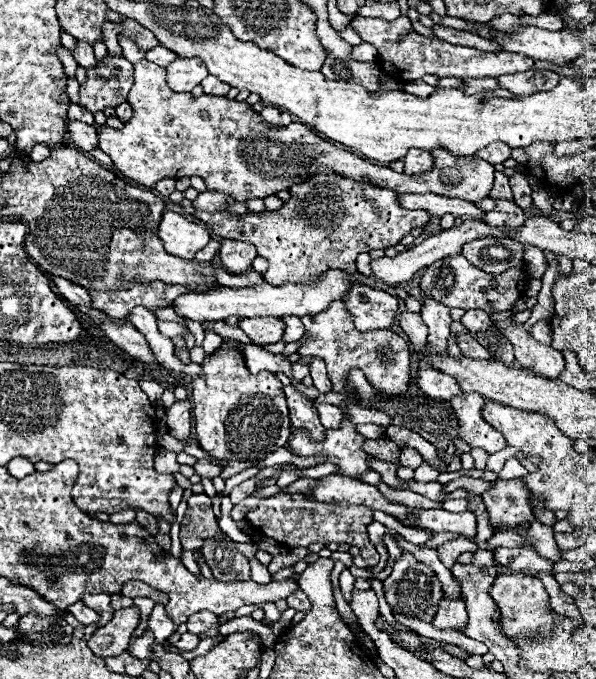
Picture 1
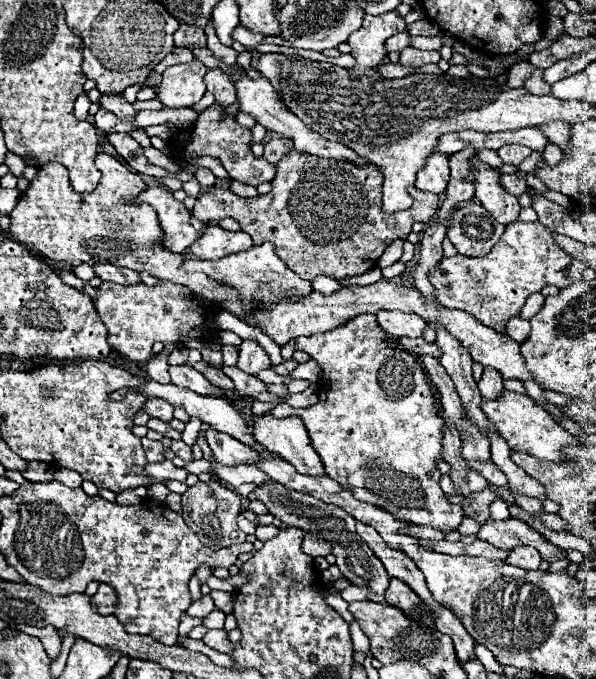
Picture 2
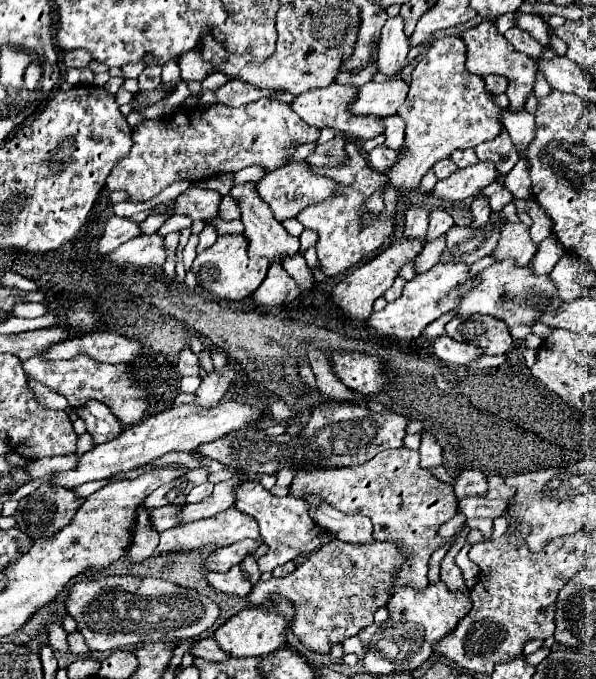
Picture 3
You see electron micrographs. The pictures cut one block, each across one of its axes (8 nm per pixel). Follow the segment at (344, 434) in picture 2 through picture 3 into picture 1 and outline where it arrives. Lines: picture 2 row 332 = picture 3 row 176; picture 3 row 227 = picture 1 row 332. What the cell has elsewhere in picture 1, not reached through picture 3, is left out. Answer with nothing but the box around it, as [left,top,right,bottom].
[298,302,410,404]

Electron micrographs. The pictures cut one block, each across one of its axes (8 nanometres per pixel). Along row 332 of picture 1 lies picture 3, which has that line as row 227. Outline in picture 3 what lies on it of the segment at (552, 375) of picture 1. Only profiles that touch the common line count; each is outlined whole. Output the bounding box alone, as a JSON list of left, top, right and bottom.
[492,222,538,266]

